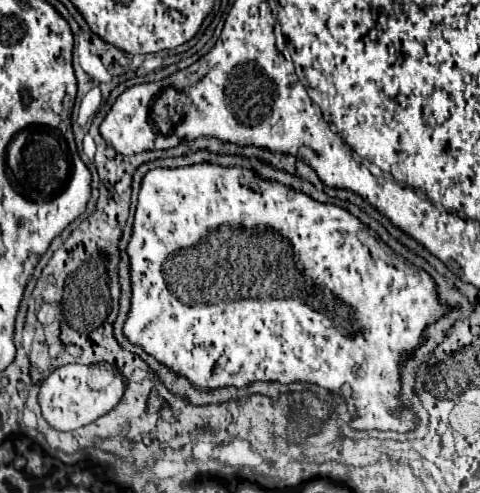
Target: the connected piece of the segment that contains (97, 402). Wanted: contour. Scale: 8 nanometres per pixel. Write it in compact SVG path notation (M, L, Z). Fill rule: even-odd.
M67 364L57 368L49 378L45 378L39 392L39 404L41 404L43 418L55 430L75 430L111 412L123 398L123 392L125 392L125 378L123 374L119 374L117 366Z

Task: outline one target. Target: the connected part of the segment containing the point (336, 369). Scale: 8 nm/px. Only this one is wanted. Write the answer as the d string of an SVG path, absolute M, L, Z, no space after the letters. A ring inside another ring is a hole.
M203 162L203 164L195 164L195 166L187 166L187 168L173 168L173 170L169 170L169 168L155 168L155 170L151 170L151 172L143 178L143 184L141 184L139 204L137 204L137 212L135 212L135 224L133 224L133 236L131 236L131 242L129 242L129 246L127 246L127 254L129 254L129 258L131 258L133 296L131 296L129 318L127 318L125 328L123 328L123 330L125 330L125 336L127 336L131 342L143 346L145 352L151 354L151 356L155 356L159 362L167 364L169 368L173 368L173 370L179 372L179 374L185 374L185 376L191 380L193 386L197 386L197 388L201 388L201 390L217 388L217 386L237 386L237 388L245 388L245 386L247 386L249 382L253 382L253 380L279 380L279 382L285 382L285 384L287 384L287 382L297 382L297 380L299 380L299 382L315 382L315 384L321 384L321 386L329 388L331 392L337 392L337 390L341 390L343 382L349 382L351 388L353 388L353 394L347 398L347 404L349 404L349 408L353 408L353 410L357 412L357 418L351 422L354 429L395 430L395 432L407 432L407 430L415 428L413 412L407 410L407 408L401 408L401 406L399 406L399 354L401 354L403 350L413 350L413 348L419 344L419 338L421 338L425 326L431 324L433 320L437 320L437 318L443 314L445 306L441 306L441 304L437 302L437 288L435 288L433 280L429 278L429 274L427 274L425 270L415 268L415 266L407 264L403 258L391 254L391 250L389 250L387 246L383 246L383 244L375 238L375 234L373 234L369 228L365 228L357 218L353 218L347 210L337 208L337 206L331 206L331 204L319 204L319 202L311 200L309 196L299 194L299 192L293 192L293 190L289 190L289 188L285 188L285 186L281 186L281 184L265 182L265 180L261 180L261 178L255 178L247 168L223 168L223 166L215 166L215 164L207 164L207 162ZM315 286L319 286L323 292L327 292L327 294L331 294L331 296L323 296L323 298L327 298L327 300L319 300L319 298L315 298ZM315 306L317 306L317 308L321 308L321 306L331 308L331 306L333 306L333 308L335 308L333 312L337 314L337 318L339 318L339 322L341 322L341 328L347 330L349 334L341 332L337 318L331 318L331 314L327 314L327 312L323 312L323 310L315 310ZM349 308L355 310L355 314L371 314L371 318L359 318L359 322L363 322L363 330L379 330L379 346L375 346L375 342L359 342L359 332L351 332L351 326L347 324L347 314L351 314Z

